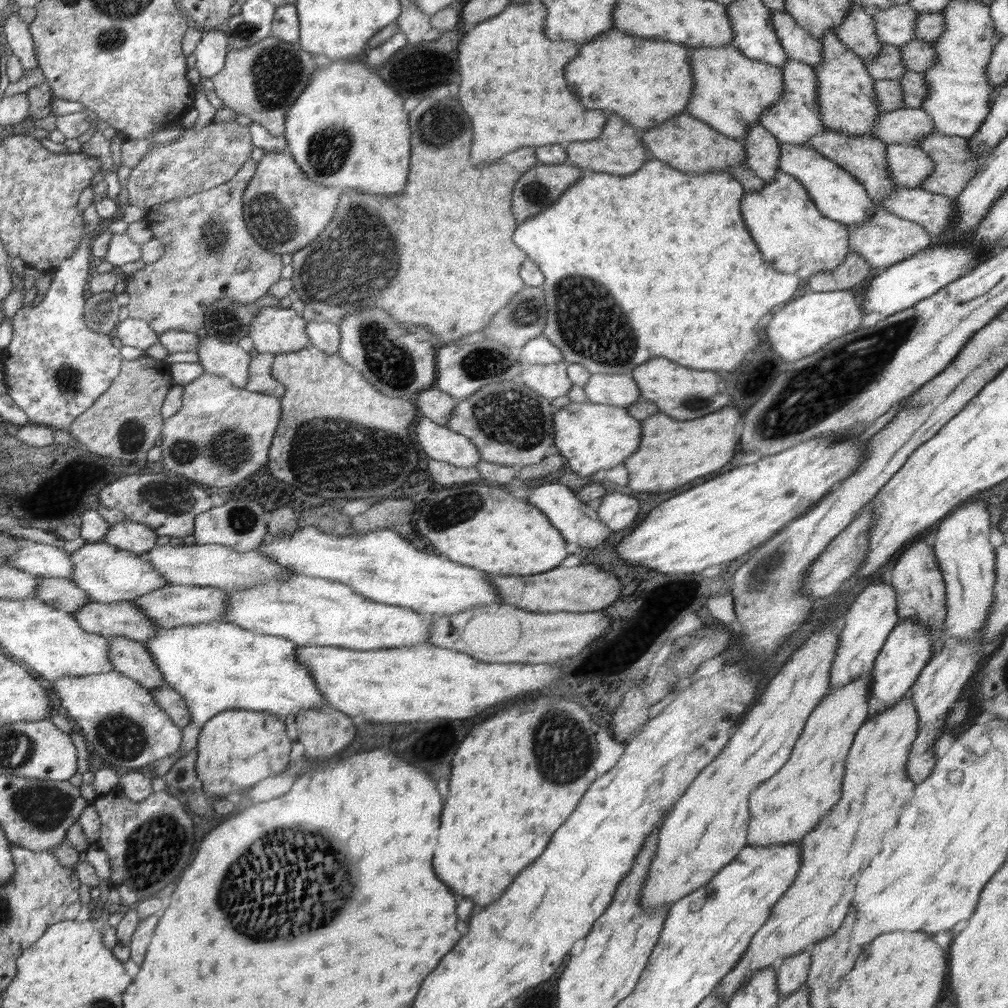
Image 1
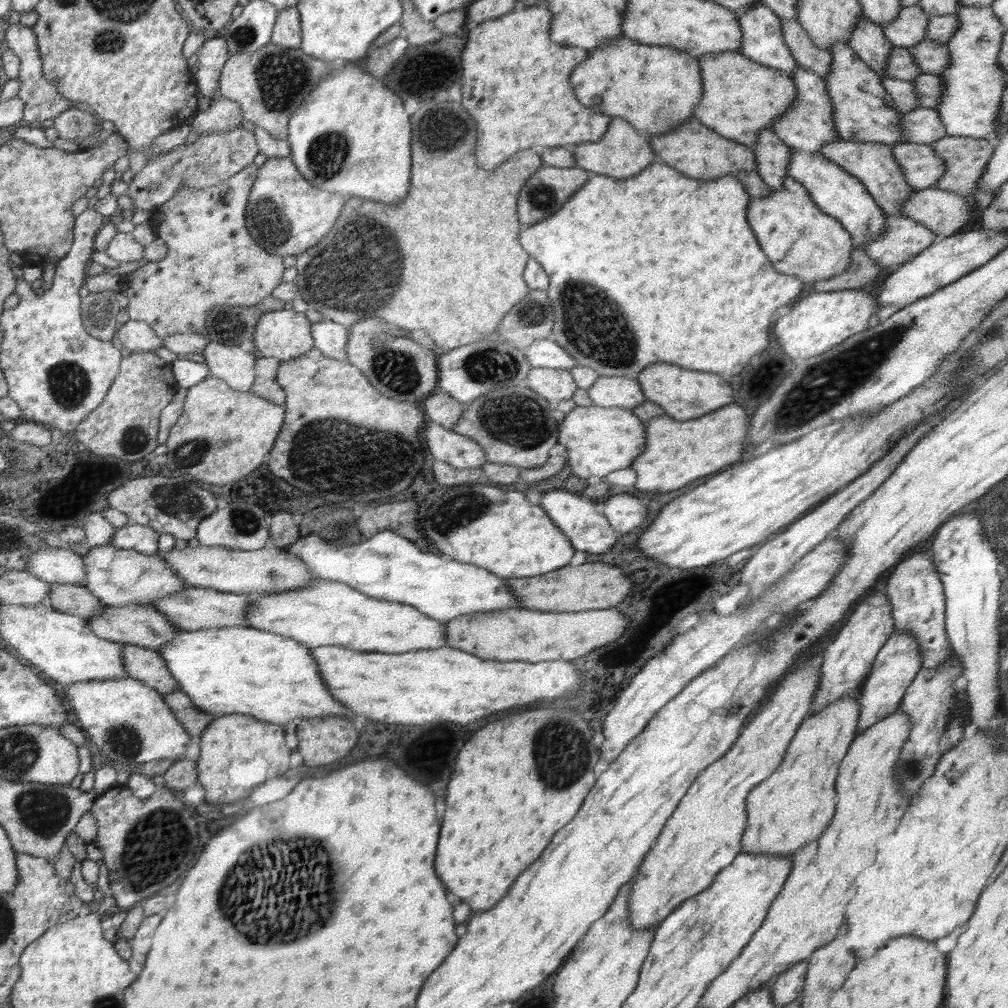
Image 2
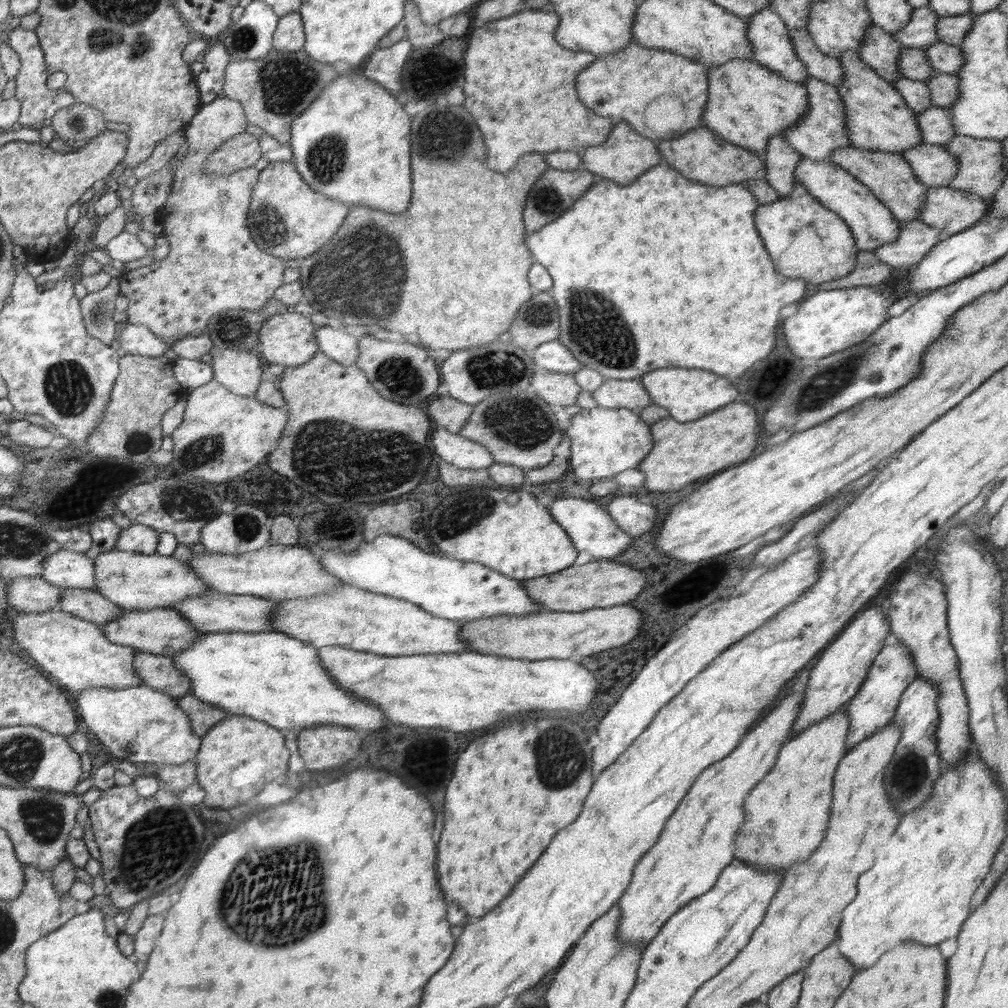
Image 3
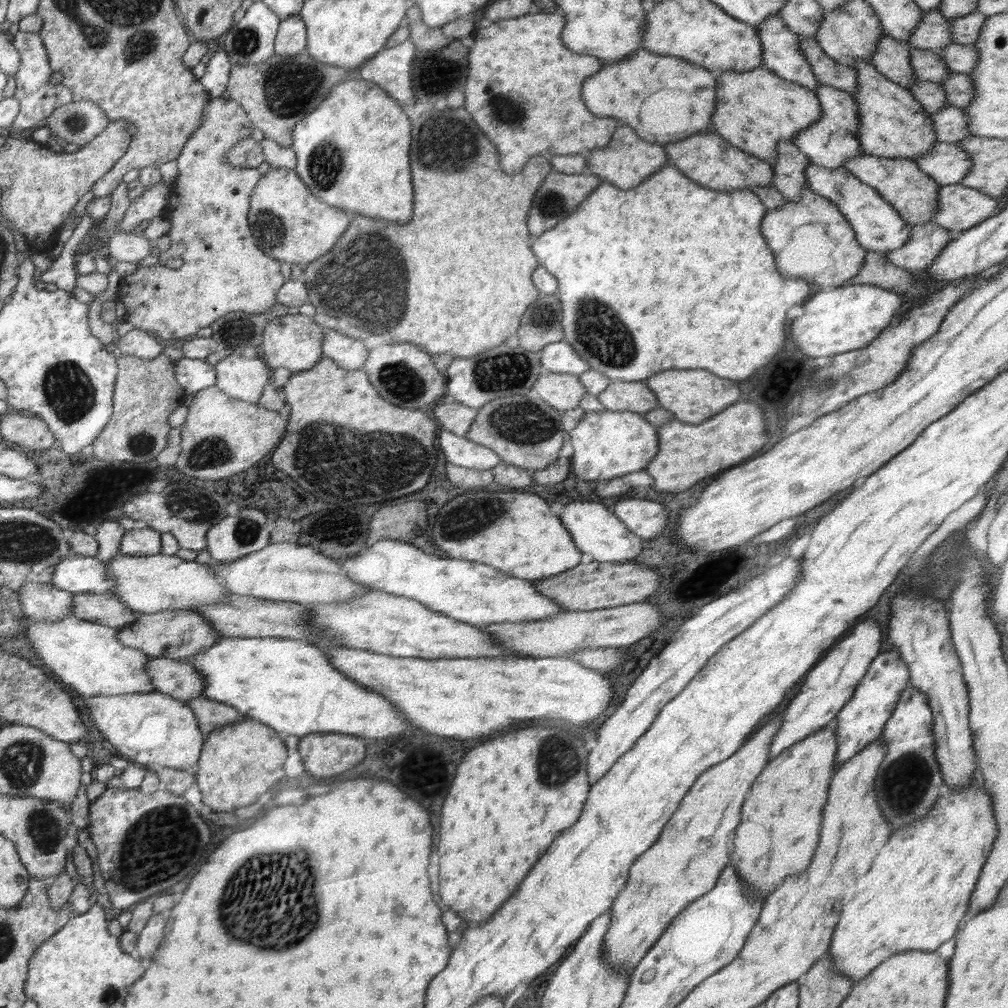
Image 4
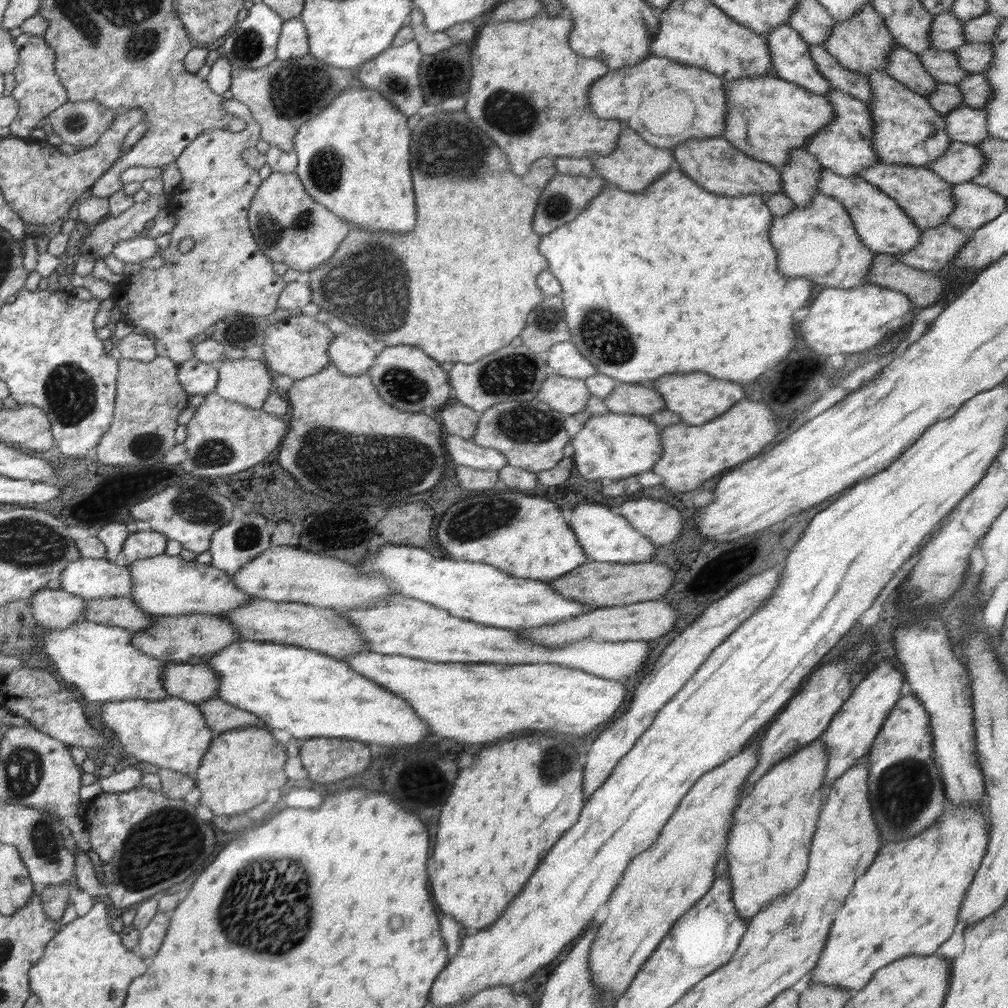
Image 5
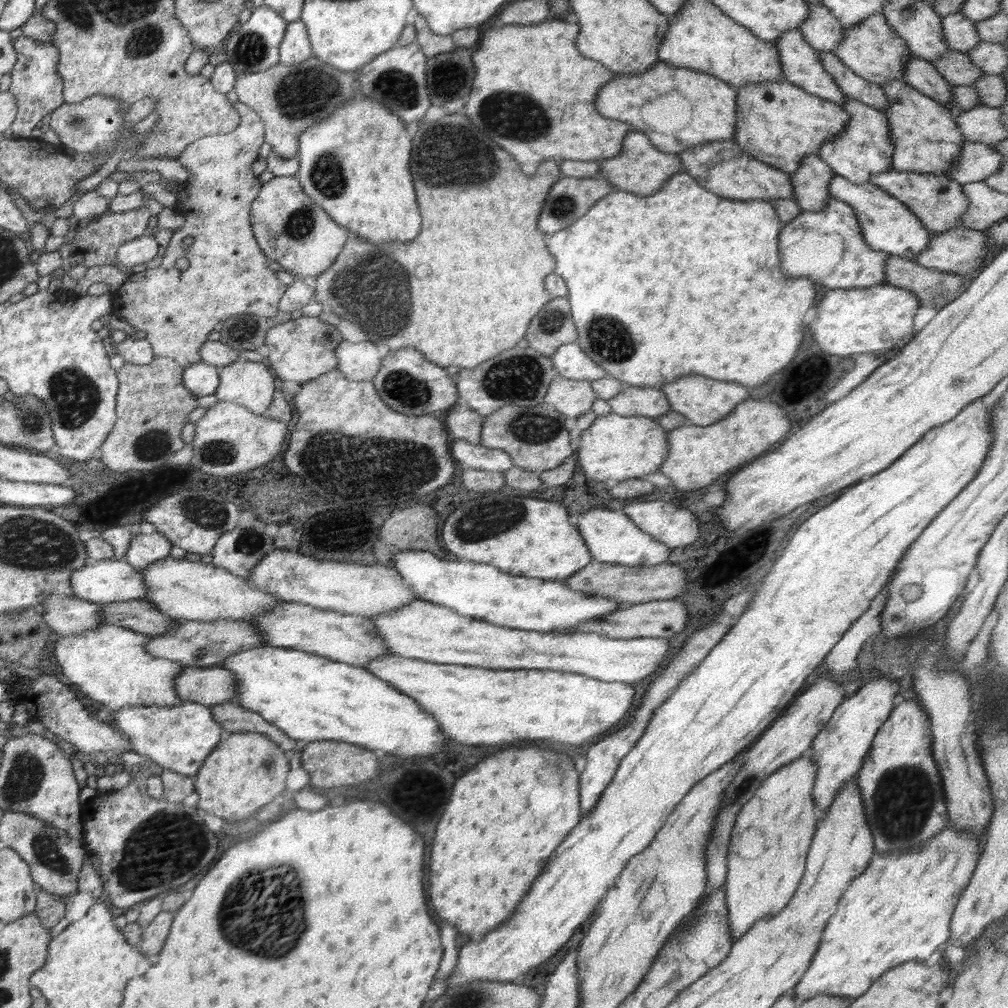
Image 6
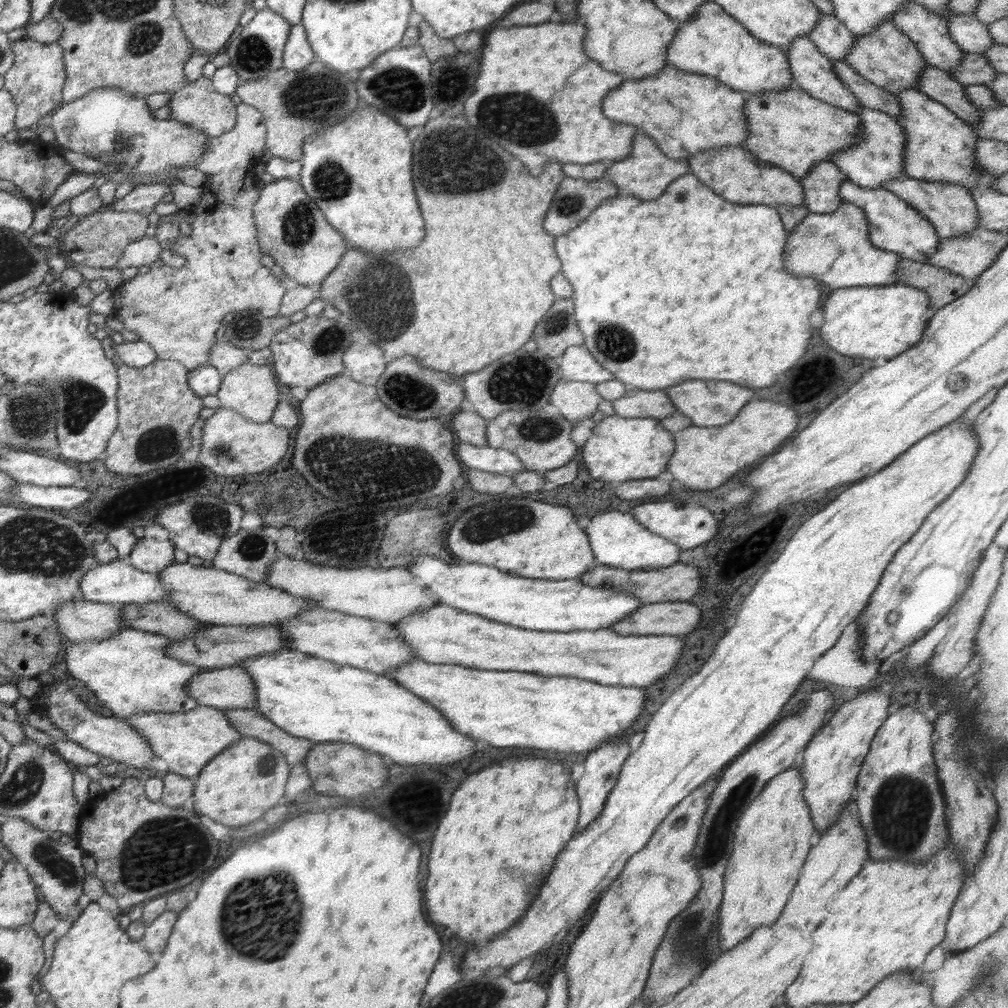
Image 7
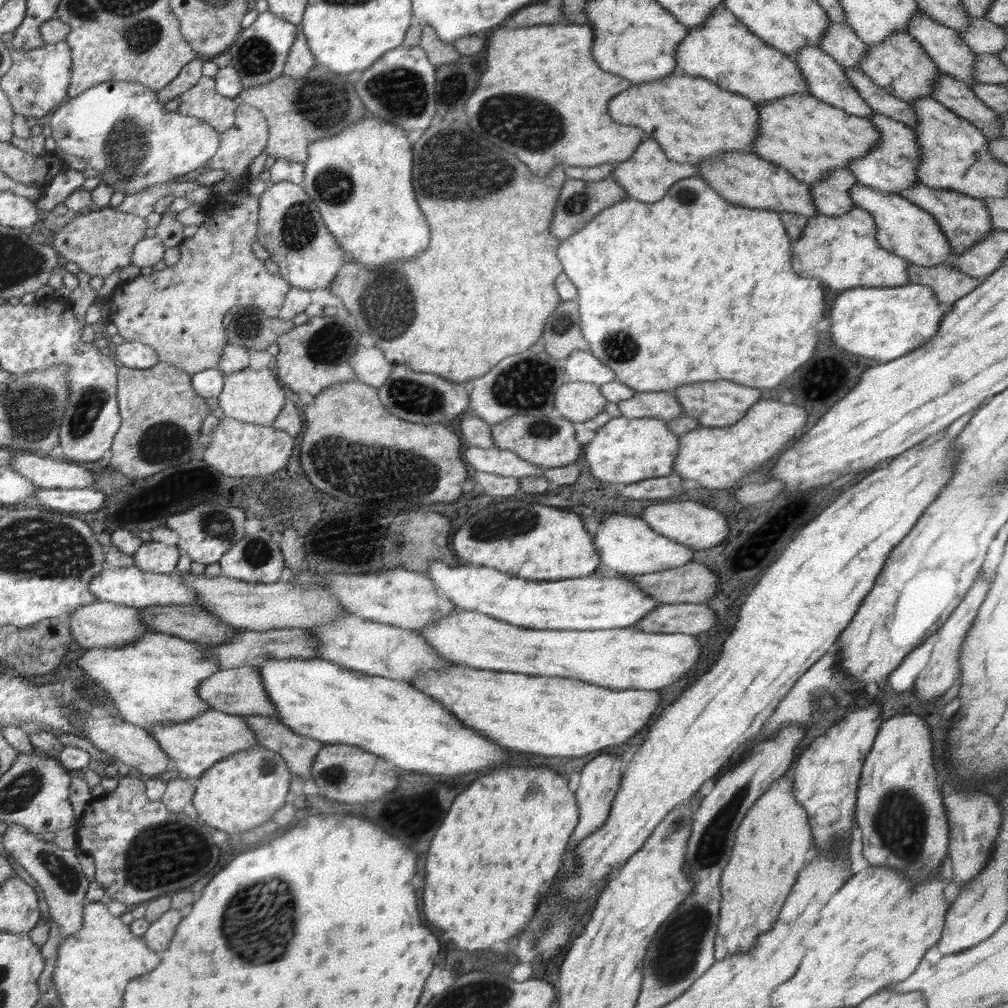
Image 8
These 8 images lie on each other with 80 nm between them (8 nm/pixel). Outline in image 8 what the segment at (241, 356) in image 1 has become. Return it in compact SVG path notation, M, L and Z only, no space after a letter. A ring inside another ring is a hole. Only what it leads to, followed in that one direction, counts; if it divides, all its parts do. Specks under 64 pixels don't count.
M249 366L227 375L217 398L226 417L260 426L274 424L285 405L284 390L272 369L255 370Z

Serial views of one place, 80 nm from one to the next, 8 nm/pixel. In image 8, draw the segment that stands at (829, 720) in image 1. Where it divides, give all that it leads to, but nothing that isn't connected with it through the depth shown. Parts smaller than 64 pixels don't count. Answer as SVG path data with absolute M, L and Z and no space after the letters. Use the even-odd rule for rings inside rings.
M789 773L777 778L743 818L735 836L735 850L722 874L722 909L719 913L718 932L715 934L715 959L722 961L734 953L748 953L758 944L758 938L767 933L777 921L788 893L814 846L811 826L804 807L792 794L793 778Z

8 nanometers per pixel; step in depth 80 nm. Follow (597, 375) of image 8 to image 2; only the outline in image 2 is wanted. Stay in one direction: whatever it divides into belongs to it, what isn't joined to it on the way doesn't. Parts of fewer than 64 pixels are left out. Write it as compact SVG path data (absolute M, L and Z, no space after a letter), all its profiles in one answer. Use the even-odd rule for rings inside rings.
M550 337L534 342L525 348L523 353L534 368L546 367L570 371L578 365L575 358Z

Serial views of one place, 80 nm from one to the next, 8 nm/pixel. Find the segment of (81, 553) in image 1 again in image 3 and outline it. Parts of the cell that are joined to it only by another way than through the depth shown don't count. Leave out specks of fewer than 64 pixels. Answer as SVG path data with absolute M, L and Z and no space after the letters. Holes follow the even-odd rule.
M118 549L103 552L95 558L95 588L110 602L122 606L124 610L152 610L168 608L170 605L205 593L212 588L199 577L188 564L171 556L160 554L138 554Z

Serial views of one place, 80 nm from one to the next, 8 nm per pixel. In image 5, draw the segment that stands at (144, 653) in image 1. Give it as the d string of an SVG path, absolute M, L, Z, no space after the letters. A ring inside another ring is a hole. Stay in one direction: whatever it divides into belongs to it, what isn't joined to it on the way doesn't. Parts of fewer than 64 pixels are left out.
M167 661L163 668L163 686L170 697L199 704L217 698L219 674L207 664Z

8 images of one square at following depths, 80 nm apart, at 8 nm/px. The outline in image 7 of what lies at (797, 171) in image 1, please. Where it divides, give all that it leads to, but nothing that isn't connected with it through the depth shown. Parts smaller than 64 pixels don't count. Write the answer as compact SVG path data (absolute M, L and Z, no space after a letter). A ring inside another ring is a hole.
M844 181L839 186L839 195L846 203L858 206L865 212L868 221L869 241L880 250L888 250L921 263L928 263L941 239L934 227L905 200L885 188L856 186Z

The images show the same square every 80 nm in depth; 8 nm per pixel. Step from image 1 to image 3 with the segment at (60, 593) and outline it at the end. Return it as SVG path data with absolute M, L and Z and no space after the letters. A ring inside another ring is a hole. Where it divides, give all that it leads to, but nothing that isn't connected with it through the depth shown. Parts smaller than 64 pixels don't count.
M63 588L56 608L99 625L117 619L124 612L122 606L110 602L96 590L75 588Z

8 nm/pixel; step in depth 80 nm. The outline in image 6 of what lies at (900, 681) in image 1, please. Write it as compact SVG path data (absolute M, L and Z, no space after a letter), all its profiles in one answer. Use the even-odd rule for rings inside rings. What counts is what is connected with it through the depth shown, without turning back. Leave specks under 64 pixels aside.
M885 676L862 684L855 693L840 703L812 741L810 757L817 764L812 796L819 816L825 815L843 784L861 771L864 757L868 754L878 729L892 712L892 700L896 698L898 689L898 683Z

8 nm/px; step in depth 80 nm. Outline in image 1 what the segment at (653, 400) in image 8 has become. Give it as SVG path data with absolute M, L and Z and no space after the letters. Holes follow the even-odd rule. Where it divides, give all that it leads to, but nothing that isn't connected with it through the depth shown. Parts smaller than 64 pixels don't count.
M631 373L591 374L583 391L590 402L601 405L627 407L642 398Z

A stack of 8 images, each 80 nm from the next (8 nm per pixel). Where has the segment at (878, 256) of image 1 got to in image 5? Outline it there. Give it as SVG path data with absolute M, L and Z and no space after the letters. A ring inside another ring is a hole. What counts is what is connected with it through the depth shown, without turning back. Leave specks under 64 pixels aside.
M949 224L924 229L915 247L897 254L897 259L906 266L918 270L938 271L955 259L959 248L969 239L970 232Z

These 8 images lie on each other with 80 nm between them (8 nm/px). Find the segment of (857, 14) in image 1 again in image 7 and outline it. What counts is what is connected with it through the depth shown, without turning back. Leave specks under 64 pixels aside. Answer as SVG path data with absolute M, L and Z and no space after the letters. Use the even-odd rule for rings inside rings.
M932 65L926 66L919 74L915 88L940 102L970 125L975 125L981 119L982 110L969 102L965 95L965 85L954 80L944 70Z

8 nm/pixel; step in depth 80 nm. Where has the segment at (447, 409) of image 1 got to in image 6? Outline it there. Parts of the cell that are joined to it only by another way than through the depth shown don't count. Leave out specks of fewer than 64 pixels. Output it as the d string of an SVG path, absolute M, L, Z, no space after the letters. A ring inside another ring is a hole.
M455 406L452 407L451 413L446 415L445 421L454 438L479 444L482 425L485 421L483 414L471 408Z

